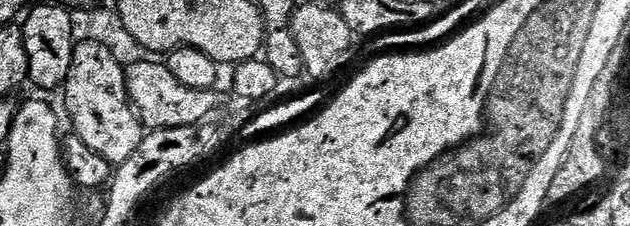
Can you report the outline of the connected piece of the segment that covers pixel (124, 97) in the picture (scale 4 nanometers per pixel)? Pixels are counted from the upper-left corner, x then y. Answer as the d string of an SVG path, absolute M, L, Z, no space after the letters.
M78 42L73 47L73 59L63 85L65 110L73 121L72 133L91 152L99 152L103 160L114 164L134 155L147 130L130 101L125 82L126 67L121 66L101 43Z

